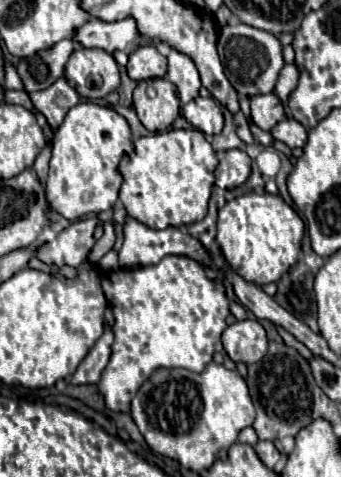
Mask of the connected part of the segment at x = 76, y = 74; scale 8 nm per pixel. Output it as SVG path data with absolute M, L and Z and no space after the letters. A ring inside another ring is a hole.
M78 49L66 63L66 79L84 99L104 99L120 85L118 63L104 49Z

